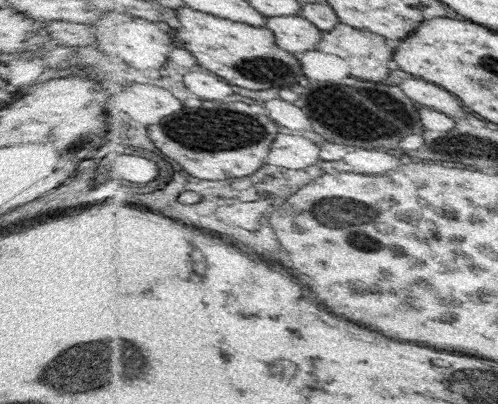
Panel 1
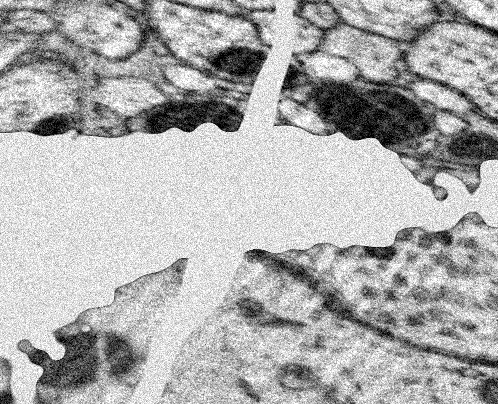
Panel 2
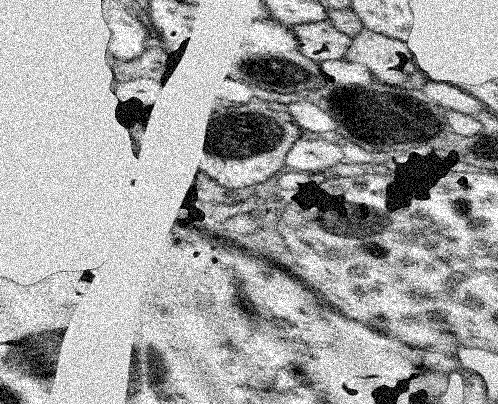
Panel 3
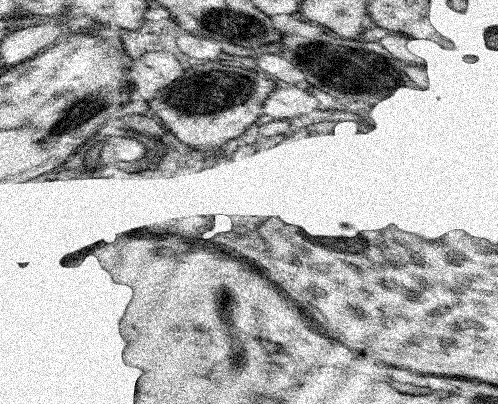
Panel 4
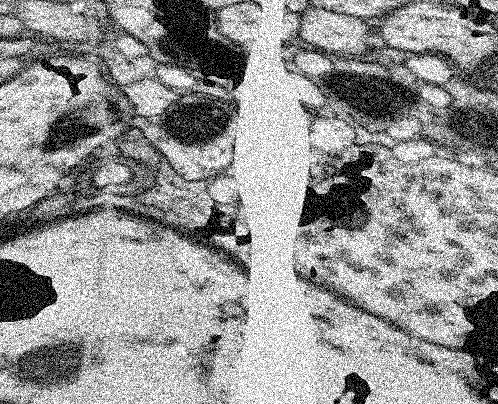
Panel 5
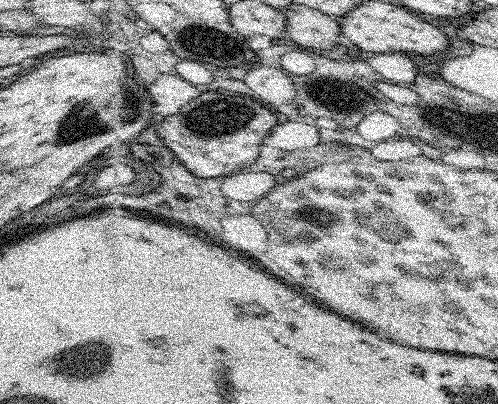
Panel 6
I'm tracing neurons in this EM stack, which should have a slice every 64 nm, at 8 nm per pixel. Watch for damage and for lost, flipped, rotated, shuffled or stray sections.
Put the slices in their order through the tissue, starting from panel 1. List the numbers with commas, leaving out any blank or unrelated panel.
1, 2, 3, 4, 5, 6

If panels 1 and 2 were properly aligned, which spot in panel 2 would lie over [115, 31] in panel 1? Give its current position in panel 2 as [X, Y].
[87, 22]

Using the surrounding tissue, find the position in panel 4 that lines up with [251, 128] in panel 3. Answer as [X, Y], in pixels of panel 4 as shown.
[222, 85]

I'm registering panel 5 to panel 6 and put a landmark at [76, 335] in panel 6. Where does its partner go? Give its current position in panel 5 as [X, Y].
[46, 338]

